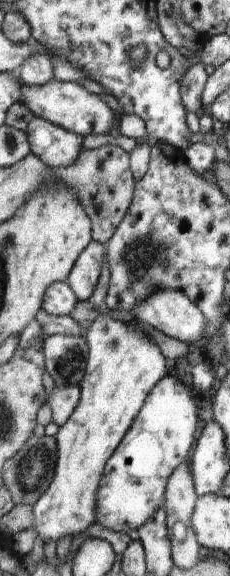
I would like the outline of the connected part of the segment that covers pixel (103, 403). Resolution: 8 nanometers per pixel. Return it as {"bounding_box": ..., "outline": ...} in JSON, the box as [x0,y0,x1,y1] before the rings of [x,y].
{"bounding_box":[32,312,168,543],"outline":[[[102,312],[83,336],[90,348],[83,388],[83,404],[71,424],[63,424],[55,436],[57,463],[47,491],[32,507],[34,528],[45,543],[81,535],[96,520],[97,490],[103,470],[141,411],[149,392],[165,376],[168,363],[159,348],[137,324],[117,321]]]}

